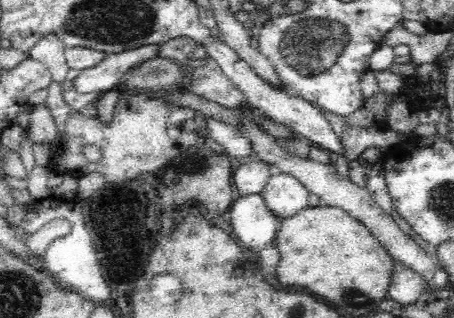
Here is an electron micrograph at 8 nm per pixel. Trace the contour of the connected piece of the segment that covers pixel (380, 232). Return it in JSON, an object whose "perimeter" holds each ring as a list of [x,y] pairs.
{"perimeter":[[[244,107],[242,111],[241,125],[238,131],[244,133],[254,141],[254,149],[258,151],[260,160],[276,165],[277,170],[291,174],[297,178],[312,194],[319,197],[320,207],[337,207],[349,213],[354,219],[360,221],[374,235],[374,238],[384,246],[387,254],[392,259],[400,260],[406,263],[408,267],[424,275],[426,279],[432,279],[436,264],[438,263],[432,250],[422,244],[411,232],[403,231],[393,217],[382,210],[372,199],[370,192],[366,188],[357,185],[349,178],[344,178],[337,173],[334,164],[322,164],[318,161],[306,158],[298,158],[283,150],[276,139],[266,136],[255,128],[255,116],[249,114],[250,108]]]}

